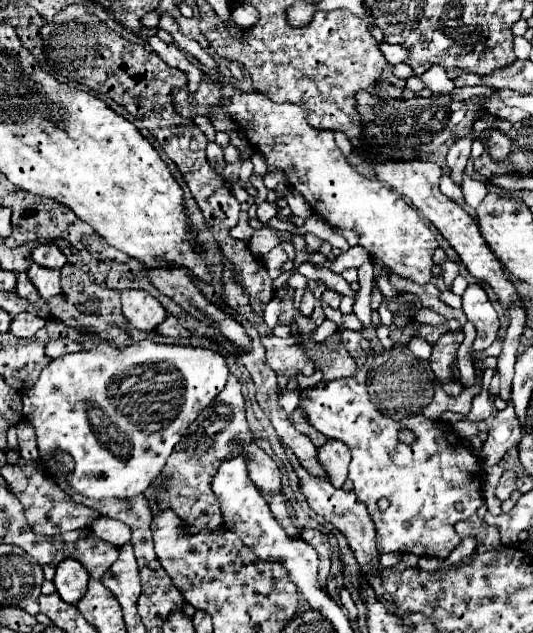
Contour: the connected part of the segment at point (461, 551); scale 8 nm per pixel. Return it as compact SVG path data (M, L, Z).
M464 537L458 547L456 547L449 555L449 559L445 559L447 563L456 564L461 559L472 554L475 549L476 541L474 537Z

